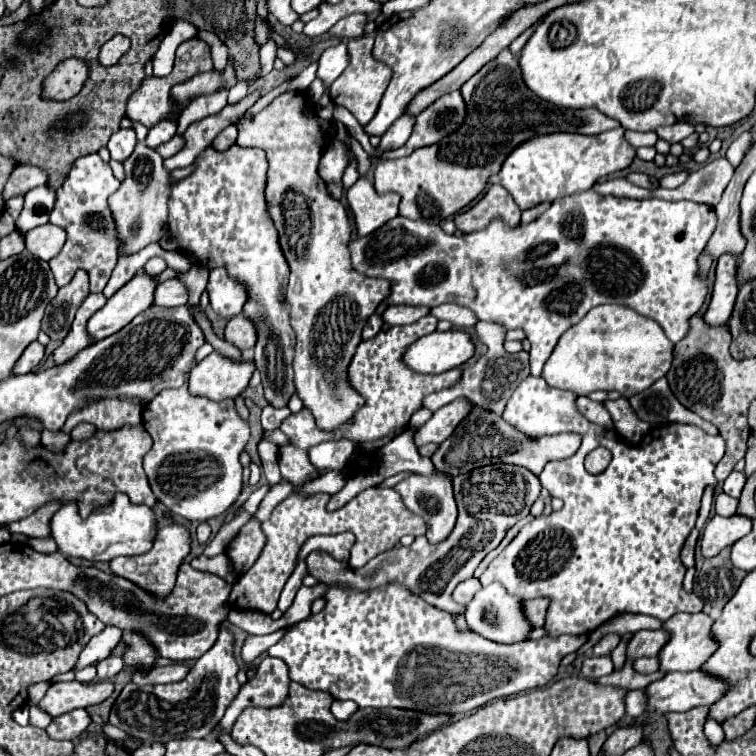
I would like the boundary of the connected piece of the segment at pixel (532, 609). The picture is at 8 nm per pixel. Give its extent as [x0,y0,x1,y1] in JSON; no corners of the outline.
[523,598,549,629]

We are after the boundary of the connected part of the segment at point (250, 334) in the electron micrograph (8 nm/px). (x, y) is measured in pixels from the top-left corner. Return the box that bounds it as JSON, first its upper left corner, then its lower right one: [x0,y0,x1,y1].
[224,314,256,350]

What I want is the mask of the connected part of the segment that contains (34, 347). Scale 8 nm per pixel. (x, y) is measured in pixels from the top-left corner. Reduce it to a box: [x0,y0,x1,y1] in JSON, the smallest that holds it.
[14,340,44,374]

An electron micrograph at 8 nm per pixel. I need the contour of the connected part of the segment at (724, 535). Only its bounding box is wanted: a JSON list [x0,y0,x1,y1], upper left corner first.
[702,514,752,558]

